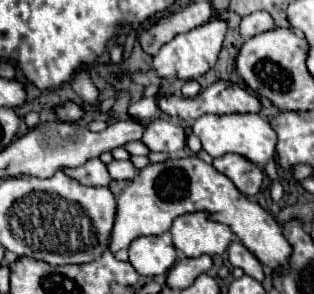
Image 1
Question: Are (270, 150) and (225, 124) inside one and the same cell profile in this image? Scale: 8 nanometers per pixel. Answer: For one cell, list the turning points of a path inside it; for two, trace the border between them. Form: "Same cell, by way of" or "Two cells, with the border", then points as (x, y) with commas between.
Same cell, by way of (256, 138), (237, 129)

